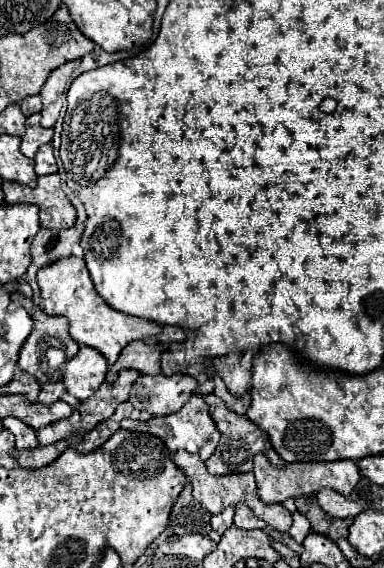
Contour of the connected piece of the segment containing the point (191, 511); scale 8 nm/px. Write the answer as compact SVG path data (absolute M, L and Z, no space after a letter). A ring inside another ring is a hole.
M185 483L183 491L179 493L173 509L171 509L171 517L169 517L169 527L175 531L175 535L187 535L187 533L203 533L207 535L211 531L209 525L209 511L205 511L201 507L201 503L197 503L189 491L189 483Z

